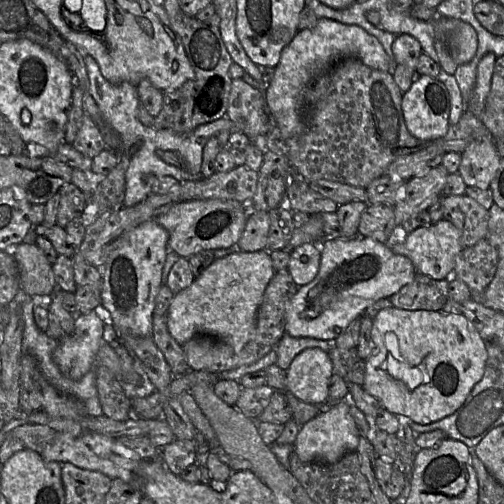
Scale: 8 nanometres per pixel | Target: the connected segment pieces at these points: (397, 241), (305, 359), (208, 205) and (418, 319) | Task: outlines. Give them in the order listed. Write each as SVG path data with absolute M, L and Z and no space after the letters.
M446 219L417 228L406 235L397 234L389 246L394 253L408 257L416 273L424 274L435 280L451 278L454 274L456 257L463 250L460 231Z
M306 348L286 371L286 391L304 403L318 406L329 400L329 382L333 366L328 354L319 348Z
M202 199L180 202L155 220L168 232L168 248L188 258L202 250L236 246L248 217L248 205L235 200Z
M392 306L380 310L373 319L371 337L374 349L365 361L363 389L390 413L406 416L420 425L436 422L456 412L483 377L488 359L485 341L462 313L404 310Z

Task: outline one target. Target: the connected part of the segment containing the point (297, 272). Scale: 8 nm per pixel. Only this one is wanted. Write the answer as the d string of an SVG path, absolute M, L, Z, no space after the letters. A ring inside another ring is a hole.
M323 241L302 244L290 252L287 270L294 282L300 287L311 282L320 267L321 246Z

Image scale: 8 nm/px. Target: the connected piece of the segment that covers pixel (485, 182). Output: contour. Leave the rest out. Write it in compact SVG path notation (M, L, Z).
M476 140L461 153L458 173L467 186L488 189L500 165L494 140Z

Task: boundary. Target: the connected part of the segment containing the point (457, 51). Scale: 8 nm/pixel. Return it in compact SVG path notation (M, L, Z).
M436 17L435 37L445 40L457 66L469 63L476 55L477 33L470 24L459 19Z

